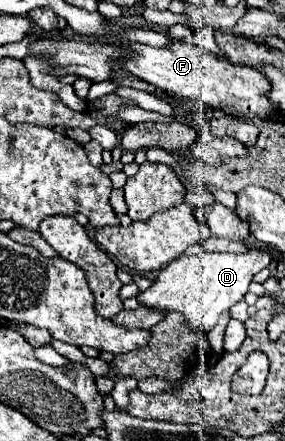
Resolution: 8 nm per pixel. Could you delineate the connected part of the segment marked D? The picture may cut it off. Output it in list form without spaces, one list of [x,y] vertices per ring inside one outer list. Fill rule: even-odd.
[[[251,249],[243,255],[233,253],[201,253],[193,257],[181,257],[161,269],[157,281],[143,293],[137,301],[141,307],[161,309],[165,313],[177,311],[187,317],[185,325],[193,331],[209,333],[217,323],[221,313],[227,313],[233,305],[243,301],[253,275],[269,265],[269,253]]]

